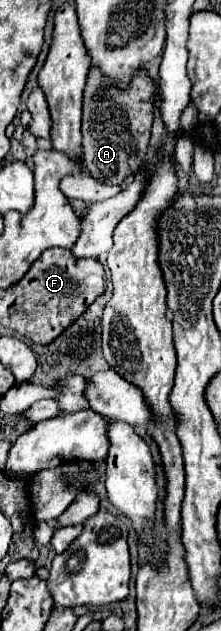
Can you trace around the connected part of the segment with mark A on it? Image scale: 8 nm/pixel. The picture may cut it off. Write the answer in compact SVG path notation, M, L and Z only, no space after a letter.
M90 68L82 108L82 154L84 168L92 178L122 184L144 162L154 122L154 92L156 82L142 68L134 72L128 88L120 88L116 80L104 76L98 68Z

